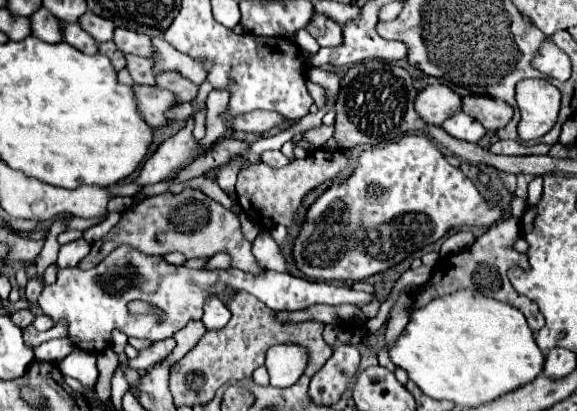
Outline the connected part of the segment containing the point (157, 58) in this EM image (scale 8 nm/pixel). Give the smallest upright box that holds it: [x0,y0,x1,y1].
[152,37,206,84]

